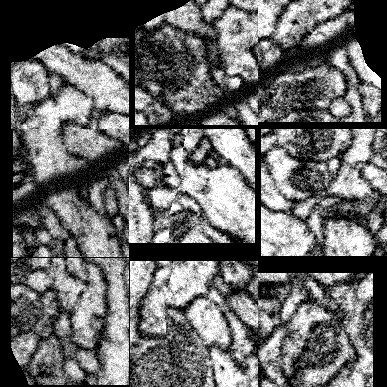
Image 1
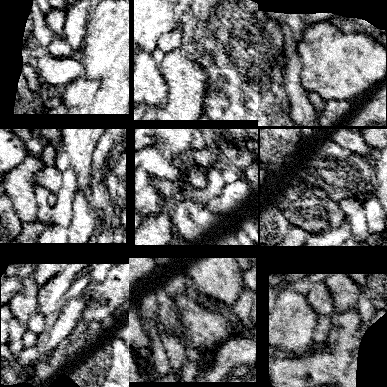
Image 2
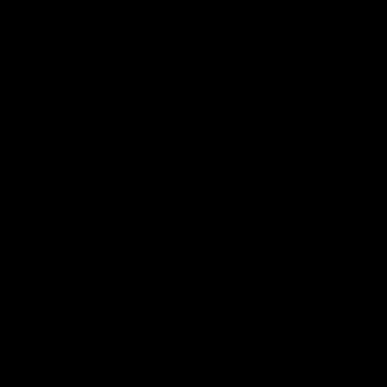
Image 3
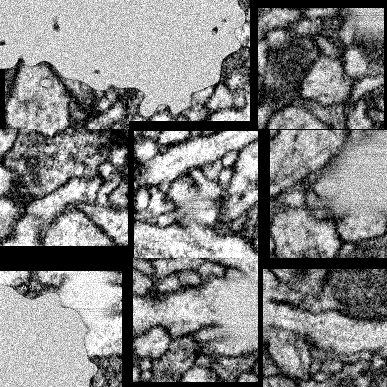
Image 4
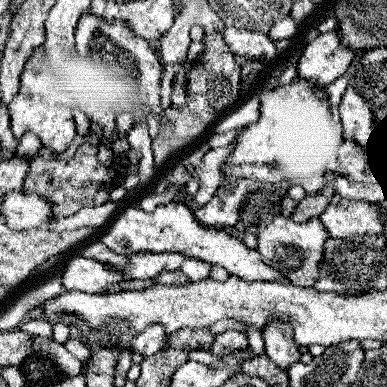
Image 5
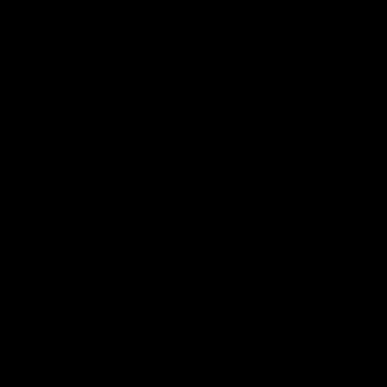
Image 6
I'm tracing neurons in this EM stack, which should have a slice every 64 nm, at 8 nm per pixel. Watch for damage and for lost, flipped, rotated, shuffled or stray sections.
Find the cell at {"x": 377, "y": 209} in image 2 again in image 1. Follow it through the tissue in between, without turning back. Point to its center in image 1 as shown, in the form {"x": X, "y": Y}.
{"x": 371, "y": 99}

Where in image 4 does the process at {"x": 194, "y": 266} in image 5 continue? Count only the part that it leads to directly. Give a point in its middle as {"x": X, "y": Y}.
{"x": 208, "y": 270}

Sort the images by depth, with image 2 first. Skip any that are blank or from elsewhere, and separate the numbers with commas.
2, 1, 4, 5

